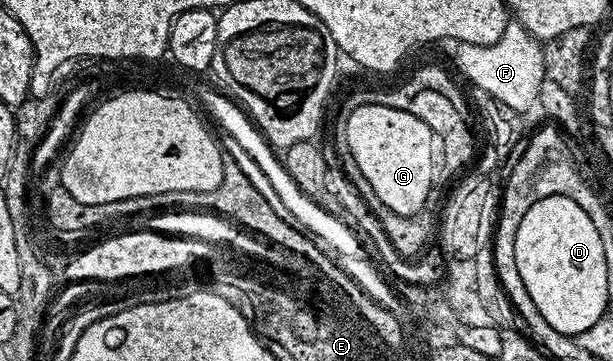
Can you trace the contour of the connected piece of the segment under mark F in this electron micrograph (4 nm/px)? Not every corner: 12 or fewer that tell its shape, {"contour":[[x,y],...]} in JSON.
{"contour":[[509,22],[490,45],[462,43],[469,84],[521,113],[545,81],[544,48]]}

